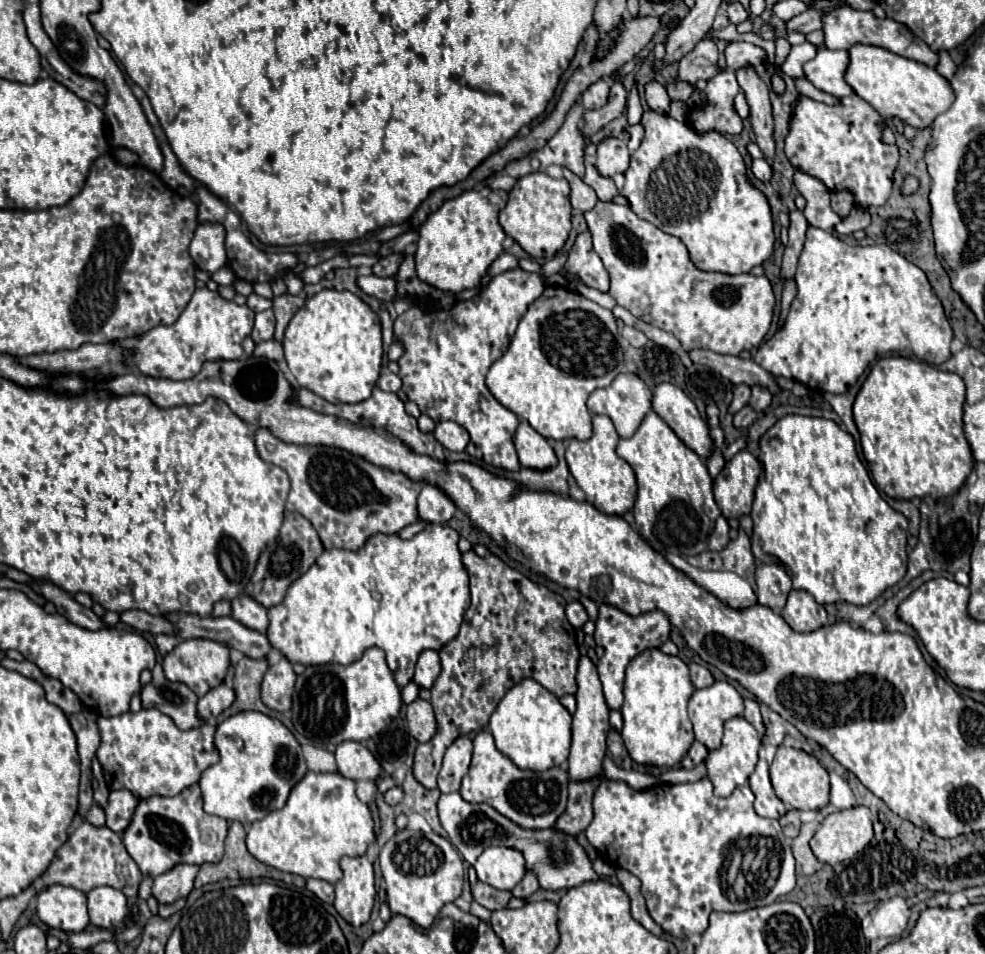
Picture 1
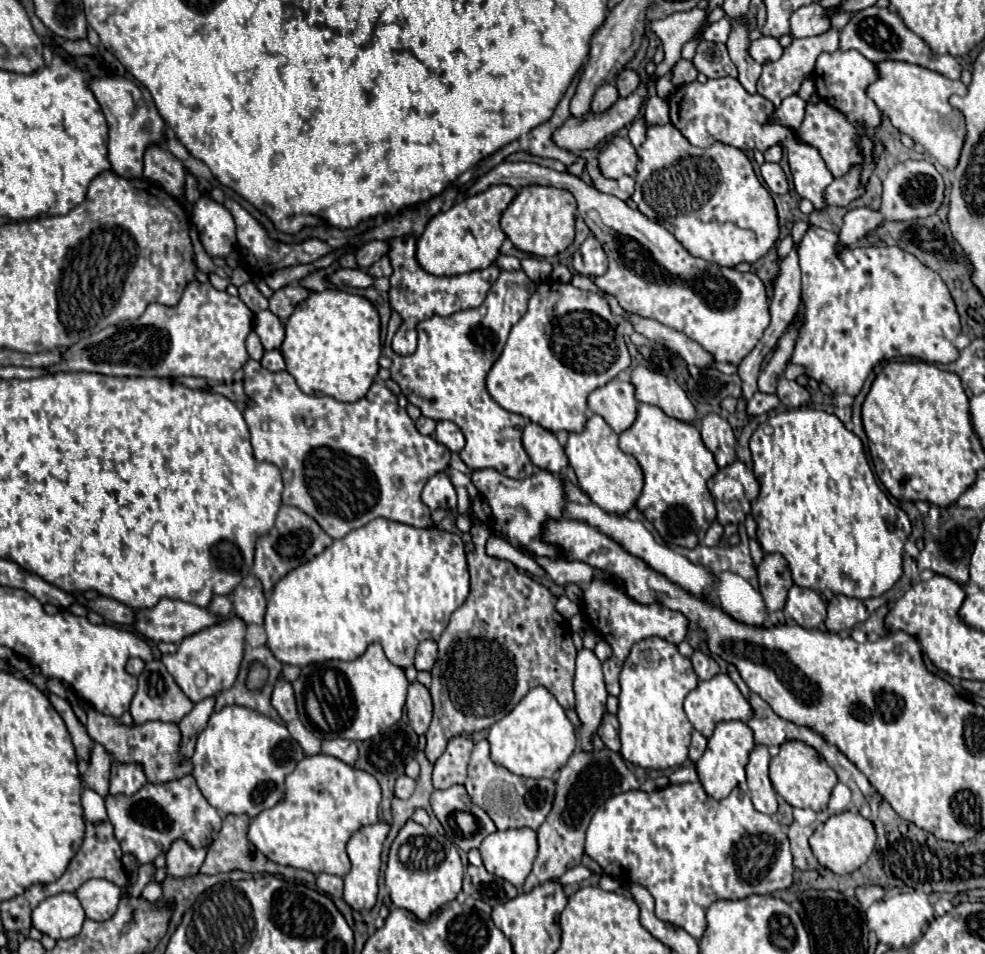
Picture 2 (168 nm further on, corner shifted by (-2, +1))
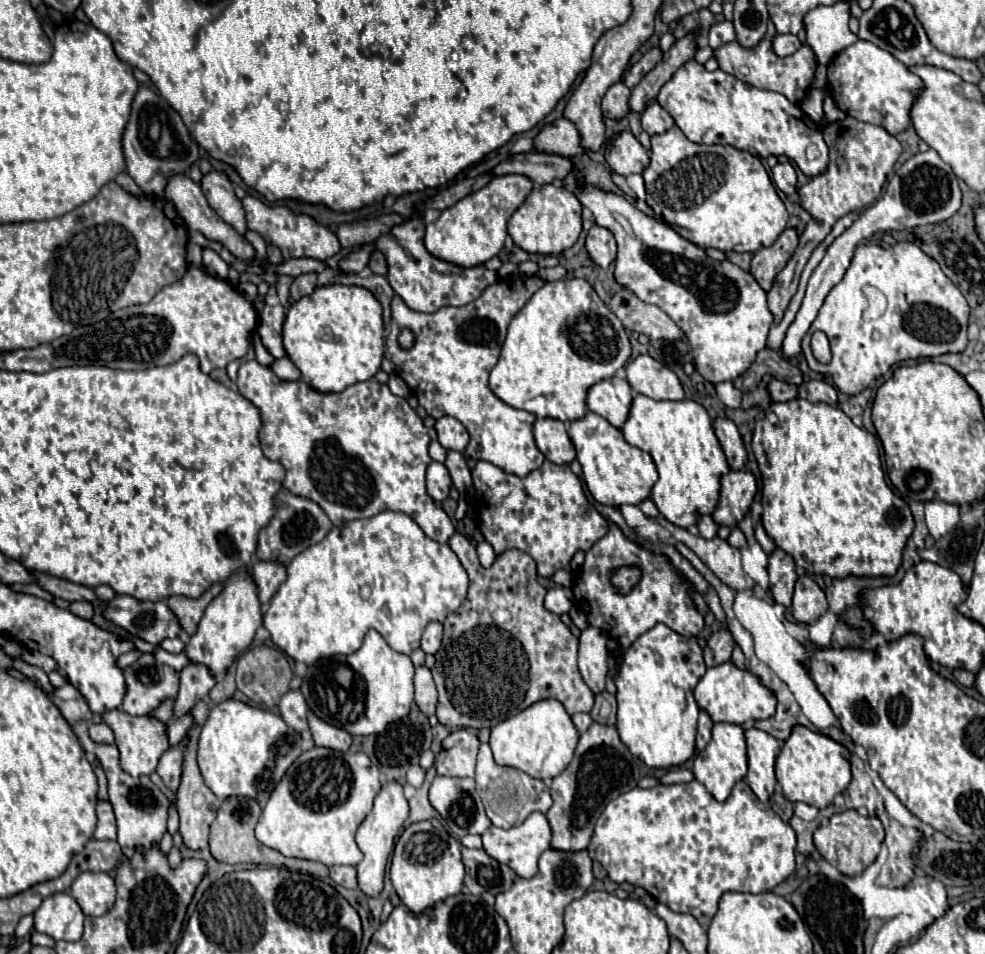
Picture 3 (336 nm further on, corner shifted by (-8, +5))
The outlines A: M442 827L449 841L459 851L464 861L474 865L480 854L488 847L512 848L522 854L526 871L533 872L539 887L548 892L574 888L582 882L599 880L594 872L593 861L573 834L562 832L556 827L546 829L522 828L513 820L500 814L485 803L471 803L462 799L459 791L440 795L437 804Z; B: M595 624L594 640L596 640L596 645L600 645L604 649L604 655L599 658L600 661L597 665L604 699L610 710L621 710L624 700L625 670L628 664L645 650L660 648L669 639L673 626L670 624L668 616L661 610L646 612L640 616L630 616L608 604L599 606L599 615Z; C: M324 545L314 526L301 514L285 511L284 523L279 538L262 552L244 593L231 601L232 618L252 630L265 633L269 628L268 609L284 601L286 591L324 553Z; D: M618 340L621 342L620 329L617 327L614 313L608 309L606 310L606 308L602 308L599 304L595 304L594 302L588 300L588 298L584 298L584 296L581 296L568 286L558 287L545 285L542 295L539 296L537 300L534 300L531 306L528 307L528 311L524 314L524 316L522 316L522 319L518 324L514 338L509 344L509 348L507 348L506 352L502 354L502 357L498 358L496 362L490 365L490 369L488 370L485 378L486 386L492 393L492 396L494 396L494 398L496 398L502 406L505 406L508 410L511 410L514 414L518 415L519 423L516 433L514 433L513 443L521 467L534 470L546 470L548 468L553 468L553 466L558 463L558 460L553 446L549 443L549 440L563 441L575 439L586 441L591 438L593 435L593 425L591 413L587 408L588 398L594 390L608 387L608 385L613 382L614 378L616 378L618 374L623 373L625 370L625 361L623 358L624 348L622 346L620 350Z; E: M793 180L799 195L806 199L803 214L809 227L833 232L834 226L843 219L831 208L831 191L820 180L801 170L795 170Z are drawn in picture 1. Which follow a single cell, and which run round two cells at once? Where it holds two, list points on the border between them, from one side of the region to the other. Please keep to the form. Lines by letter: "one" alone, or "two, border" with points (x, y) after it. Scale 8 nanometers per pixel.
A: one
B: one
C: two, border (244, 593), (256, 601), (267, 609)
D: two, border (519, 419), (525, 419), (548, 440)
E: one

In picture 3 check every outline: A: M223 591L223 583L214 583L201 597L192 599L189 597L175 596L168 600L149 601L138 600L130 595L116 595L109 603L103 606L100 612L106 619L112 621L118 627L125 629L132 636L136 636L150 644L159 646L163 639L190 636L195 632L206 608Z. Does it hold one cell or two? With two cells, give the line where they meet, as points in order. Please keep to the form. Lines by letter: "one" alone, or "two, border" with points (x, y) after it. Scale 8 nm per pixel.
A: two, border (167, 600), (167, 604), (177, 618), (184, 634)

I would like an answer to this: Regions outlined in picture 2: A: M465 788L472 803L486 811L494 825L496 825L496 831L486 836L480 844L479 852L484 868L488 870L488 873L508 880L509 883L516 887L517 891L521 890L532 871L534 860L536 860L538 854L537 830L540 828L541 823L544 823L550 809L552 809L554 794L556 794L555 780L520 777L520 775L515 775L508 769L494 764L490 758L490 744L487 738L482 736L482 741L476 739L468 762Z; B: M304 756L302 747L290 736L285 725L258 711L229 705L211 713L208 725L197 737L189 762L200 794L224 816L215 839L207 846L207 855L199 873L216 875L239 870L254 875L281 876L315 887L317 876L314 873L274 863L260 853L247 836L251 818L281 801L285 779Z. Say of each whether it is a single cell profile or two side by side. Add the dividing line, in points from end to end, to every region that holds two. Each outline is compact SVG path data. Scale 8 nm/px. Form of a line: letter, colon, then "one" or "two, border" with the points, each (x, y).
A: two, border (496, 830), (500, 831), (521, 826), (530, 826), (536, 830)
B: two, border (224, 815), (244, 813), (250, 818)

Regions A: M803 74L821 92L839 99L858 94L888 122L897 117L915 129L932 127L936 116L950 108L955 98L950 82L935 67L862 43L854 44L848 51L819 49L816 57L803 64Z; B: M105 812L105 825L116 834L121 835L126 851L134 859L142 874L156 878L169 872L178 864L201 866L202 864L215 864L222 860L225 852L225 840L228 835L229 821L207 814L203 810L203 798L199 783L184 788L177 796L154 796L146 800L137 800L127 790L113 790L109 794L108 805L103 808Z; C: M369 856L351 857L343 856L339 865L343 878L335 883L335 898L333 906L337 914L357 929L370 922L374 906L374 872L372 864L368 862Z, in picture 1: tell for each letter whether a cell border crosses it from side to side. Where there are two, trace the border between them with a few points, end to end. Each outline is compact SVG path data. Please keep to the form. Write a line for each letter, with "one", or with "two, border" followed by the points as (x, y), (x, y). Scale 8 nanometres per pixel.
A: two, border (847, 51), (848, 62), (843, 78), (853, 92)
B: two, border (139, 800), (131, 820), (122, 834)
C: one

